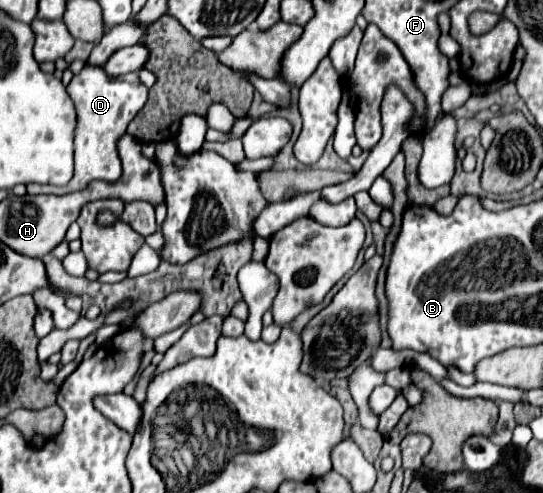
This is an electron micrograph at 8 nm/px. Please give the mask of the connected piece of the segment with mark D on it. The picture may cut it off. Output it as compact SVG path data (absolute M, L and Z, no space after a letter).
M85 65L79 75L73 75L71 83L67 85L67 93L73 99L77 111L77 127L75 127L75 173L73 179L65 187L27 187L29 195L53 193L65 195L79 189L85 189L87 183L95 179L103 181L117 181L121 177L121 159L117 153L117 141L125 135L129 121L141 111L147 101L147 89L139 81L139 73L125 73L121 77L109 77L101 67Z

